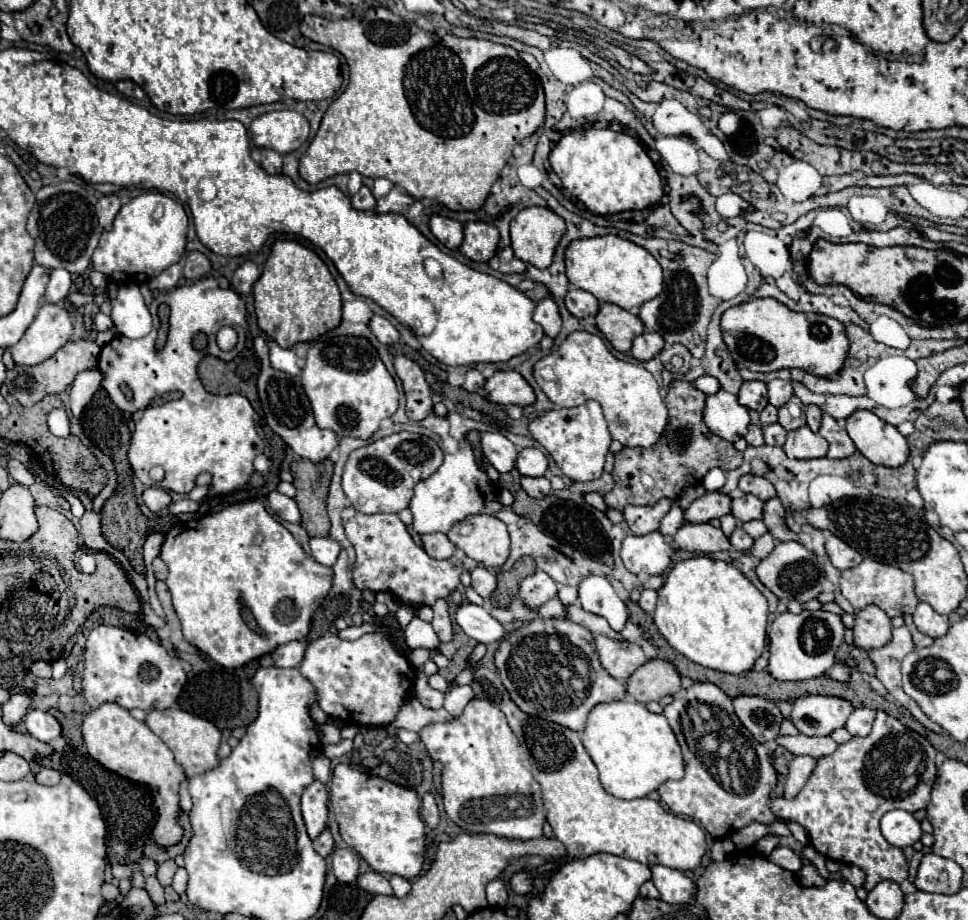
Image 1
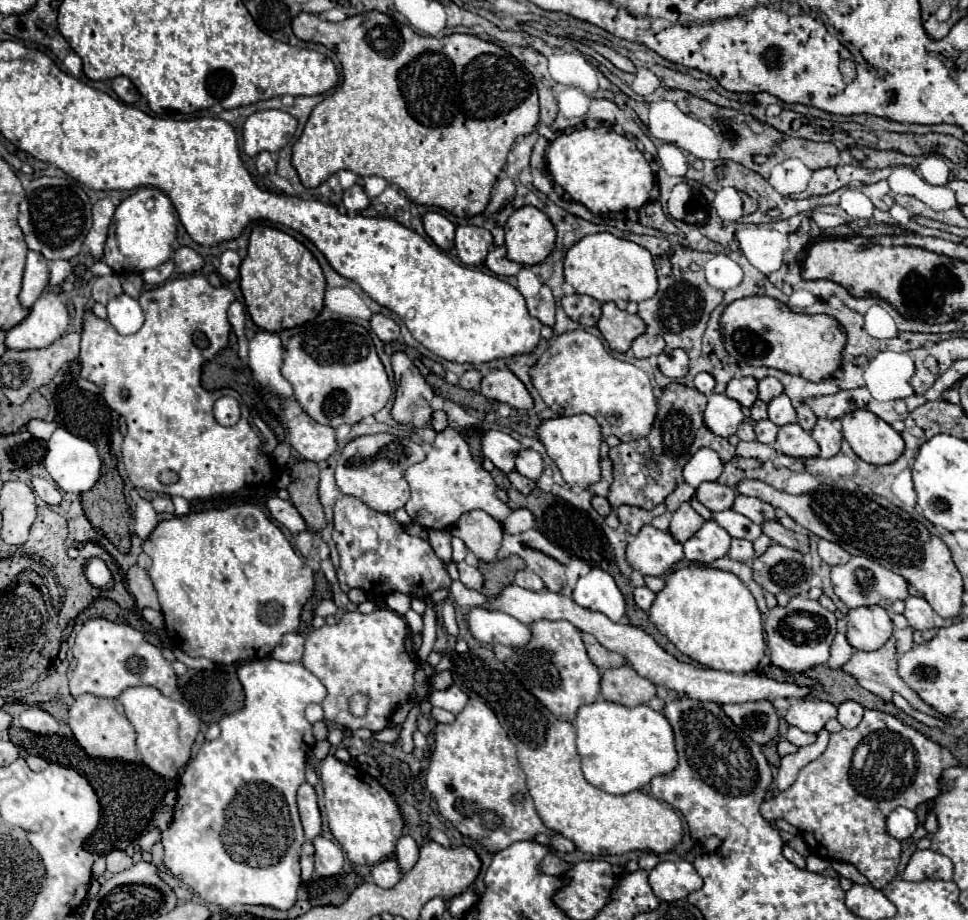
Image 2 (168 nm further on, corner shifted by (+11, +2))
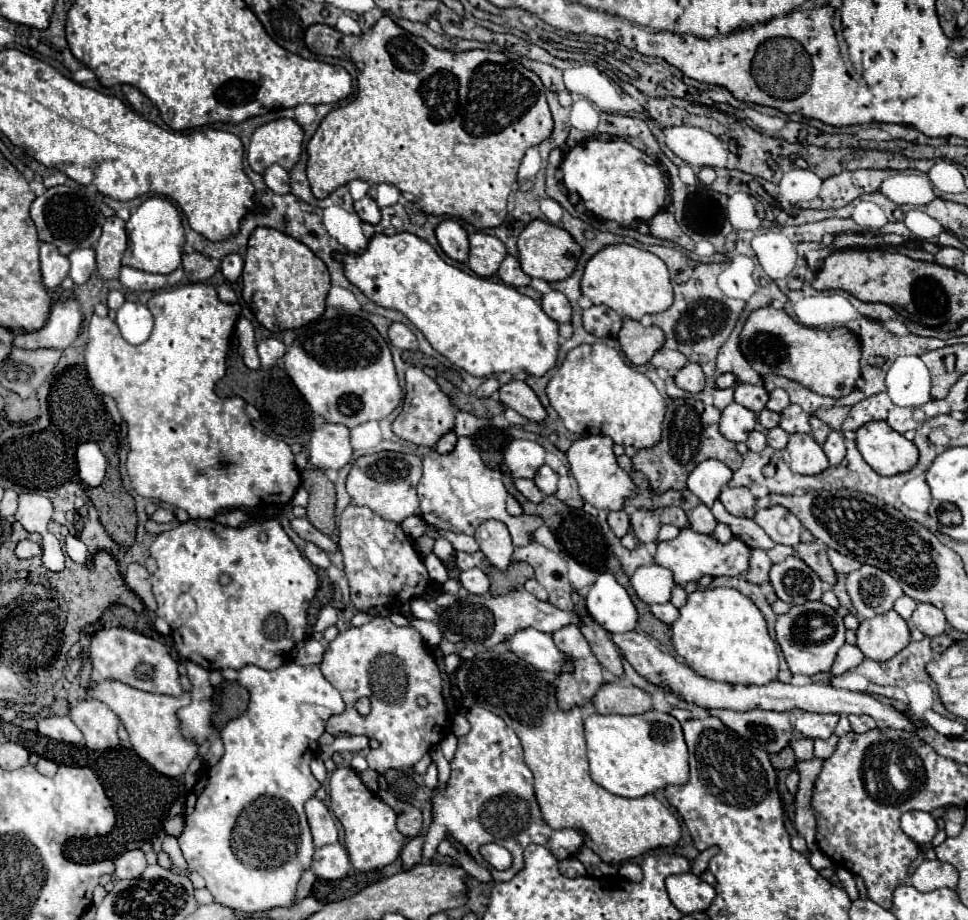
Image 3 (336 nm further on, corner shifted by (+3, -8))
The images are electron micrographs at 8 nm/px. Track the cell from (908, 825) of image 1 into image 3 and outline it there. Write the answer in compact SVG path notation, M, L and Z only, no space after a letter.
M905 812L901 816L901 830L919 846L929 844L937 834L937 824L929 812Z

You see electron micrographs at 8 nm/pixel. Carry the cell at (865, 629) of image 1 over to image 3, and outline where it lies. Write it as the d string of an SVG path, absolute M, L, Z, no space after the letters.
M895 610L863 620L857 628L857 648L871 660L889 660L899 654L907 644L907 622Z

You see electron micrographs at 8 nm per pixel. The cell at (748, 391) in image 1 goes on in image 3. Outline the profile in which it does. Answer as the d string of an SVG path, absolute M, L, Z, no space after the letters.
M739 384L735 388L735 402L743 404L745 408L753 410L755 414L759 414L765 404L769 400L769 394L763 386L753 386L753 384Z

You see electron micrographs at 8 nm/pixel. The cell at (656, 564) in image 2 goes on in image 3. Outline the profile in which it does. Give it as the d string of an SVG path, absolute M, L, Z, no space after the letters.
M685 528L685 530L679 532L677 538L669 540L669 542L657 542L657 552L655 552L653 560L655 560L655 564L669 568L673 572L675 584L683 586L691 580L699 580L705 574L709 574L709 576L745 574L747 572L747 562L749 562L749 552L751 550L737 538L733 538L729 544L719 544L711 536L697 534L689 528Z

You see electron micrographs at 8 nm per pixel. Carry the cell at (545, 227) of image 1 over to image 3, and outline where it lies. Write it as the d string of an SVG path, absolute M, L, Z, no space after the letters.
M533 220L525 226L525 230L519 234L517 250L519 250L521 268L525 270L525 274L547 282L565 280L573 272L573 266L577 264L577 258L581 254L581 248L577 246L577 242L573 242L567 230L561 230L559 226L545 220Z

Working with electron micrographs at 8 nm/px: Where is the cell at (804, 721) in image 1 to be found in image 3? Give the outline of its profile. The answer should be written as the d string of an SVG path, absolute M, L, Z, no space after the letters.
M793 710L793 714L795 714L795 730L813 740L829 738L839 722L837 714L815 714L803 710Z

